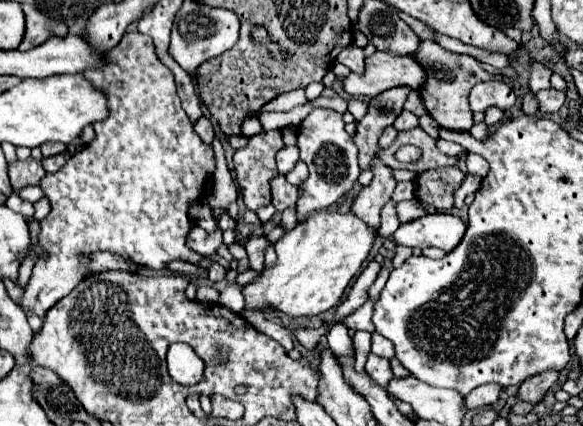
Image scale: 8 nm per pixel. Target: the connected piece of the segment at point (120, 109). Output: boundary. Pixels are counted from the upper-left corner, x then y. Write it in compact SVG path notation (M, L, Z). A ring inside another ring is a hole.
M131 31L131 33L125 33L121 37L121 41L109 49L105 55L103 55L103 65L101 67L89 67L87 71L83 71L83 77L89 79L89 83L95 87L95 89L101 89L107 97L107 107L109 107L109 115L107 119L103 121L97 121L93 123L95 127L95 139L85 145L83 151L77 151L57 173L47 173L41 181L39 181L39 187L43 189L45 197L49 199L51 203L51 213L41 221L41 233L39 233L39 245L45 253L45 257L41 257L35 267L33 267L33 275L25 287L25 295L21 299L21 307L23 311L29 311L33 309L39 317L43 317L43 313L47 311L47 307L53 307L55 301L59 301L61 297L69 295L71 289L85 277L85 265L83 265L83 257L89 257L93 255L95 251L109 251L117 257L125 257L127 261L131 261L133 265L139 265L139 267L147 267L147 269L153 269L153 271L163 271L171 261L189 261L189 263L195 263L199 265L205 257L197 251L193 251L189 245L187 245L187 237L191 233L191 221L189 221L189 205L195 203L203 193L205 193L205 183L207 179L213 177L215 173L215 153L213 153L213 145L207 145L199 139L199 135L193 131L193 123L189 121L187 113L183 111L181 107L181 99L177 95L177 89L175 89L175 81L173 81L173 73L157 59L155 55L155 47L153 47L153 41L151 37L143 35L143 33L137 33L137 31Z

